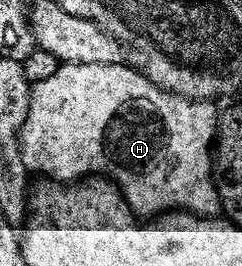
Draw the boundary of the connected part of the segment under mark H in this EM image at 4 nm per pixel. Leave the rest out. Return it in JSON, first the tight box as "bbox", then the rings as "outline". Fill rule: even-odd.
{"bbox":[20,64,221,218],"outline":[[[62,64],[53,76],[48,76],[48,80],[33,83],[30,107],[20,135],[22,159],[27,171],[43,170],[47,179],[70,184],[90,175],[109,175],[110,158],[114,158],[122,196],[135,215],[148,218],[174,209],[199,217],[219,215],[221,202],[212,173],[212,147],[216,142],[219,115],[219,111],[214,110],[215,103],[183,98],[171,90],[161,90],[142,77],[137,69],[122,65]]]}

